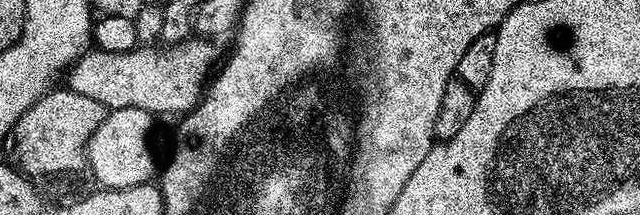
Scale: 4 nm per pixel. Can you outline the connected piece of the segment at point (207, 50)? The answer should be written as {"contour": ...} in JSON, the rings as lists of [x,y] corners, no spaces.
{"contour":[[[191,36],[185,42],[167,45],[163,54],[154,50],[158,48],[150,44],[128,52],[104,52],[91,48],[70,67],[68,86],[69,89],[80,92],[80,96],[100,100],[107,111],[140,108],[155,116],[181,116],[202,99],[208,79],[220,62],[217,44],[217,41],[207,37]]]}

